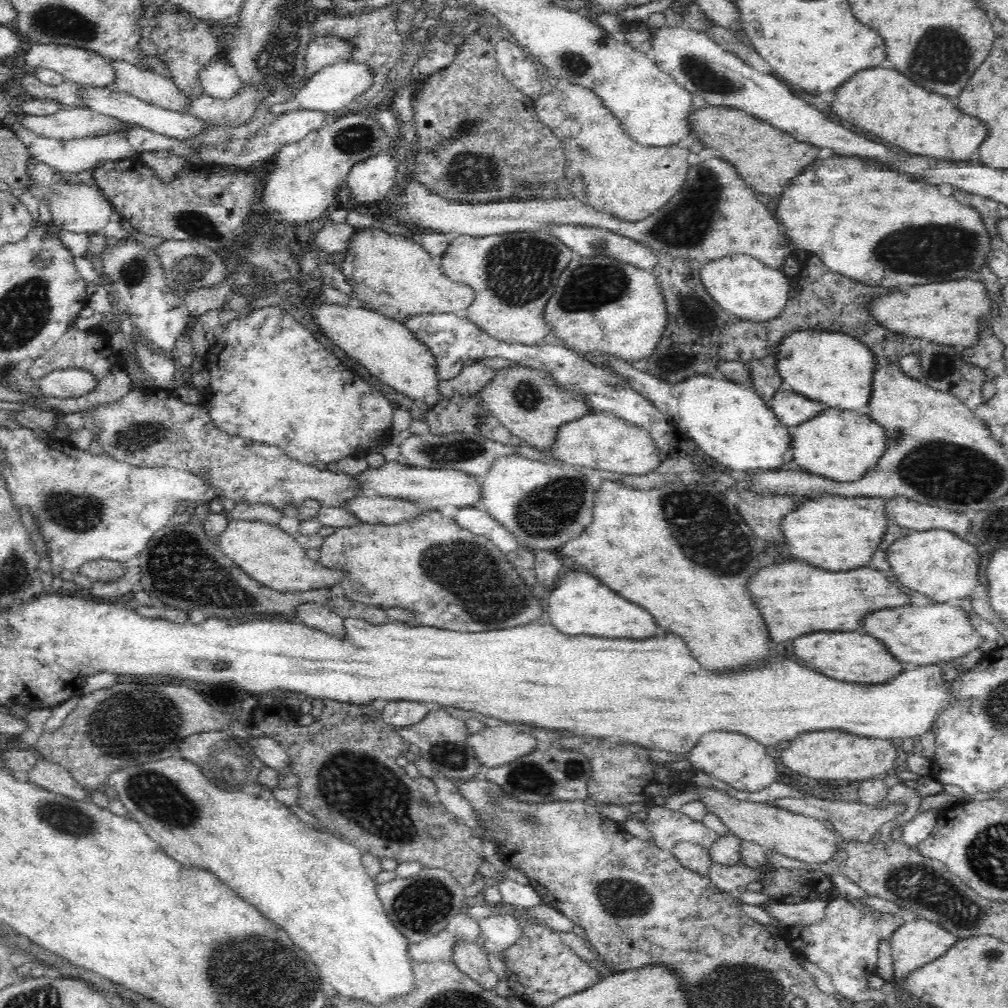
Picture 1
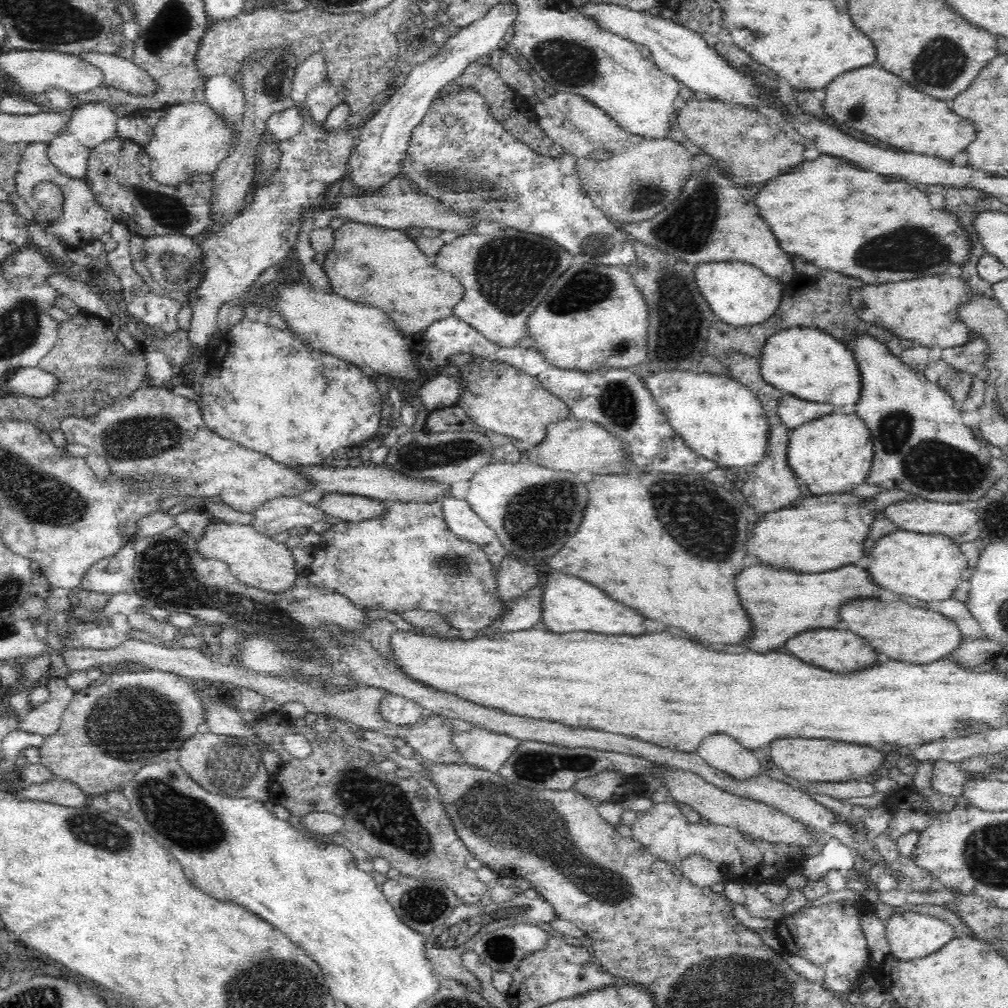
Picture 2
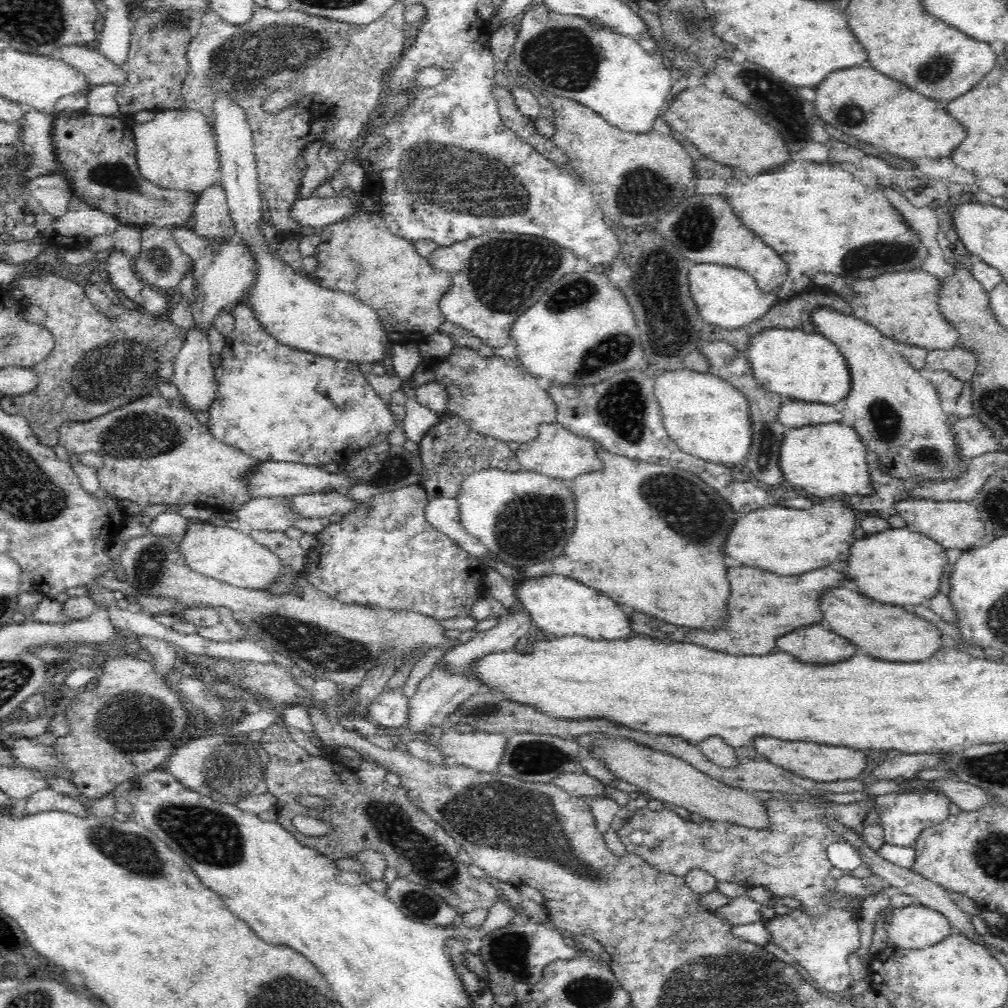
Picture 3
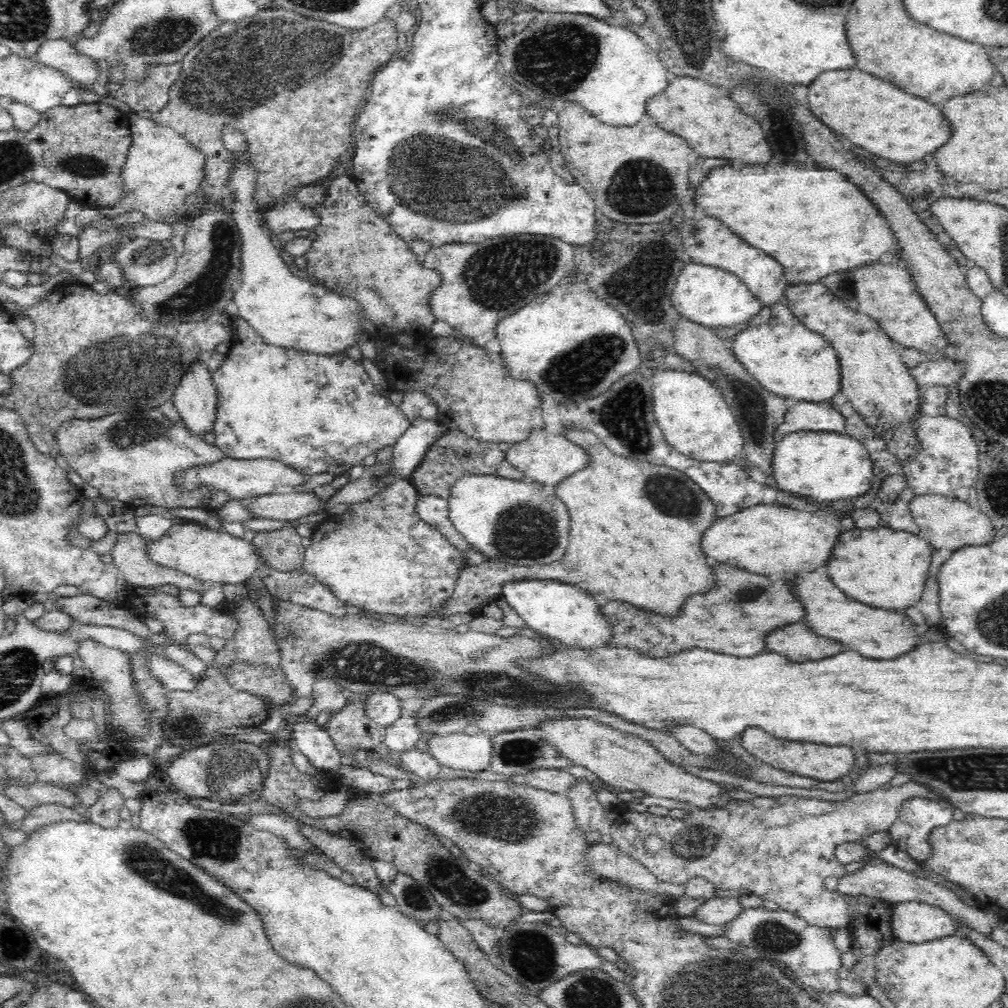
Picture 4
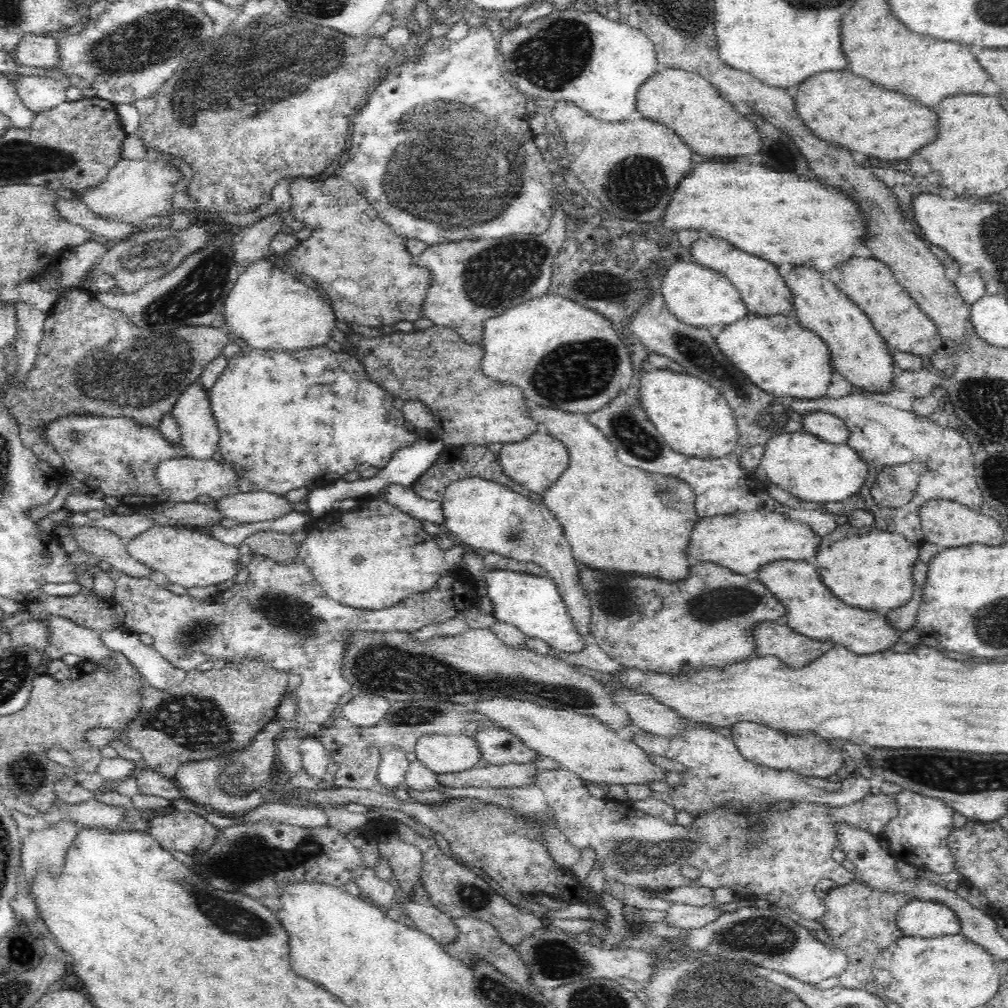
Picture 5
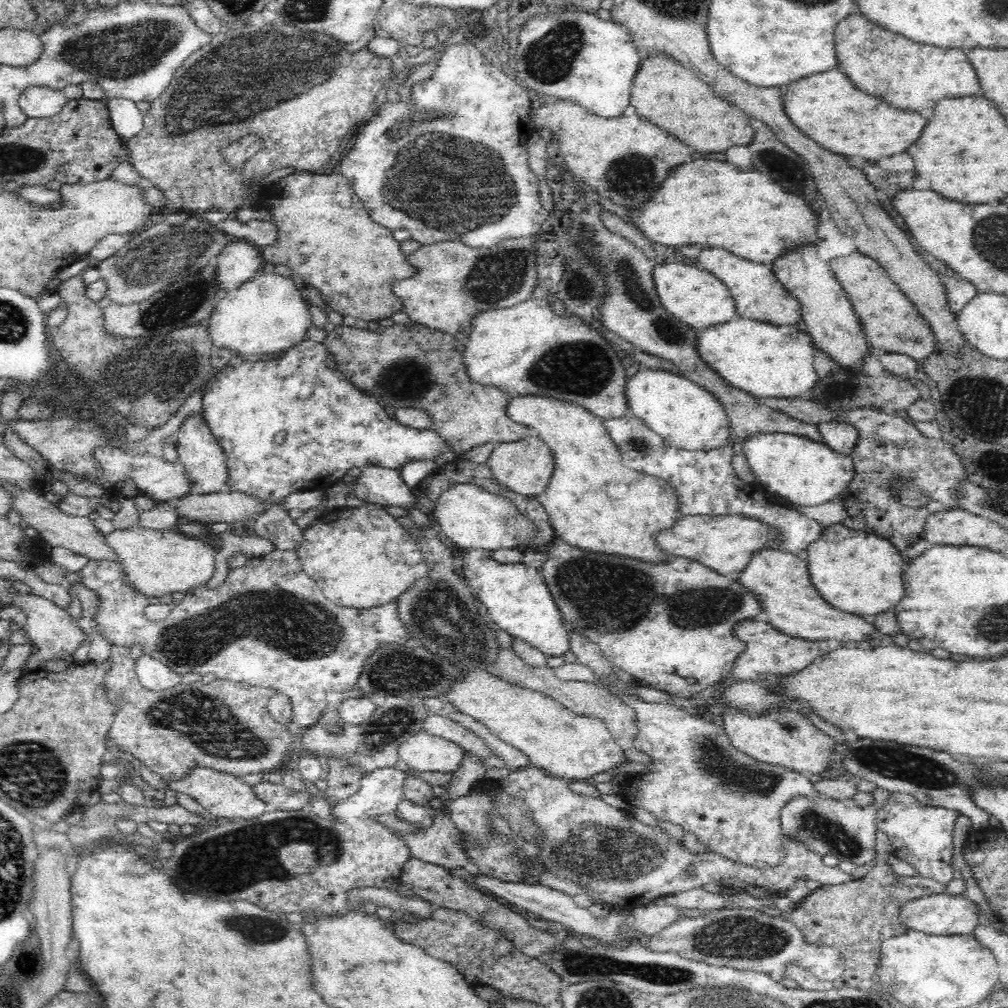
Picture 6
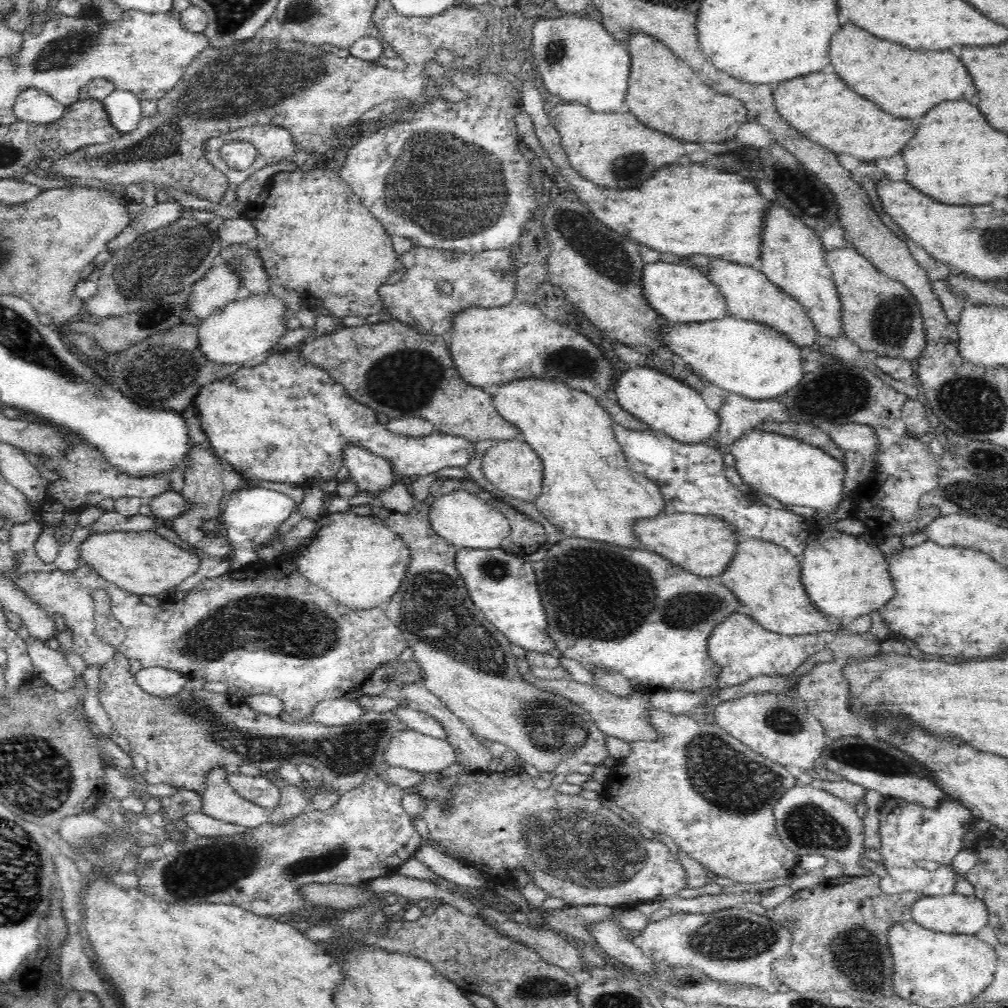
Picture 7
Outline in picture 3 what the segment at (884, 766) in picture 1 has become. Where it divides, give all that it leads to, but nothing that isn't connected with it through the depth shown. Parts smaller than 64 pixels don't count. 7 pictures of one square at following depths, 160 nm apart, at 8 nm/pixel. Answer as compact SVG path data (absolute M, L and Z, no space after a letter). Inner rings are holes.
M774 737L758 738L753 741L756 754L776 766L781 766L802 778L816 782L834 782L853 779L864 772L868 758L862 749L845 746L820 744L812 741L791 741Z

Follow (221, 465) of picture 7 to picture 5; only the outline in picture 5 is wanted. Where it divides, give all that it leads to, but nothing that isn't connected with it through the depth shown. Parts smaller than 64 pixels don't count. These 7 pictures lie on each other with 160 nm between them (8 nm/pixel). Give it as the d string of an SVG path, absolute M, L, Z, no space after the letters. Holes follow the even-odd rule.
M198 379L185 388L170 411L178 421L185 456L207 459L214 455L219 441L209 390Z

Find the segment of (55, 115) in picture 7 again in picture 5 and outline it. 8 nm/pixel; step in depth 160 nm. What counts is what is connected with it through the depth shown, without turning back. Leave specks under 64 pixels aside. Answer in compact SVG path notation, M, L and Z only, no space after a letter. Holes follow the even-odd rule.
M8 73L6 76L15 87L19 102L25 105L33 115L50 111L66 101L67 86L62 80L48 76L24 76L20 73Z

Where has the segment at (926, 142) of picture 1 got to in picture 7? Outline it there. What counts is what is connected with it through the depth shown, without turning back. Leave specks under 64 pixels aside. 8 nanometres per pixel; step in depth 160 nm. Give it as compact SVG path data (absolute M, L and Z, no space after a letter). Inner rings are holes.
M814 72L798 80L781 81L775 86L774 99L778 113L806 138L830 148L830 152L850 154L860 160L878 160L902 152L914 138L916 124L880 110L874 102L850 90L838 74Z

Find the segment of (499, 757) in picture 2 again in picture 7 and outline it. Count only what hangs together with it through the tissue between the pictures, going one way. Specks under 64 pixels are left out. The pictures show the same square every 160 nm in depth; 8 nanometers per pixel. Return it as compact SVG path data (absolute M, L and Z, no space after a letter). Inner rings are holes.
M414 729L400 731L390 740L386 762L423 773L441 772L456 764L456 751L447 741L422 734Z

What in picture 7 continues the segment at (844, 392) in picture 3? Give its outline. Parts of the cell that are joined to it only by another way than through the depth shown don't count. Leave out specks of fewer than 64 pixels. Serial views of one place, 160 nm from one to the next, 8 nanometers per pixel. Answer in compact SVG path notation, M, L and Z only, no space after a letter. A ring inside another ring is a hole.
M728 316L720 320L709 320L705 323L672 323L670 328L662 332L665 336L669 352L680 356L690 365L691 370L700 374L706 380L730 393L746 396L752 400L768 400L790 392L796 388L802 378L806 376L804 370L804 348L798 346L786 333L778 329L756 322L755 320L742 320Z

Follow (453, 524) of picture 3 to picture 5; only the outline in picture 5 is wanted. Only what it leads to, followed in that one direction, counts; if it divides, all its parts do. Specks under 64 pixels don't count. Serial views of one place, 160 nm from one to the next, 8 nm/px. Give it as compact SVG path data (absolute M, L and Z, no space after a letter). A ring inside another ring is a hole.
M392 484L392 486L386 486L380 493L384 495L386 501L392 502L414 518L434 522L436 525L446 522L442 501L426 500L418 496L411 487Z

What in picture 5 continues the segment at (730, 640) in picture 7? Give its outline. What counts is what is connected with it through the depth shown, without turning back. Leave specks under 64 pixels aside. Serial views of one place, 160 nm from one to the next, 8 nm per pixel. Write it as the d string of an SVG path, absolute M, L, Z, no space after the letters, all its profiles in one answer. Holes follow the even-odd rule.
M780 621L758 623L755 636L757 648L753 656L777 656L792 668L802 668L834 647L830 641L803 636Z

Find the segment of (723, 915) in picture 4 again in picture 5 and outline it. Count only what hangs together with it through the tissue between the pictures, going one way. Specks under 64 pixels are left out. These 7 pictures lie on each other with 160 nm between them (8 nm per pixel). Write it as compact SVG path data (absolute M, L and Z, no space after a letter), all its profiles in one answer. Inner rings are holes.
M717 902L701 907L675 903L672 908L666 910L665 922L672 927L692 930L692 928L702 928L706 924L718 920L722 914L724 914L724 910Z

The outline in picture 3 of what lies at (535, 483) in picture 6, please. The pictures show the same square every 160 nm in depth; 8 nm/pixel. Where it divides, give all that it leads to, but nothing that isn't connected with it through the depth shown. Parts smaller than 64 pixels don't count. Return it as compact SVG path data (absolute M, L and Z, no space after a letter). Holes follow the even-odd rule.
M558 421L541 424L538 430L540 431L538 438L529 443L520 443L516 450L516 457L522 463L520 470L542 472L570 482L577 476L588 472L598 472L604 468L604 463L598 456L598 448L601 448L601 445L594 437L573 433L566 425Z

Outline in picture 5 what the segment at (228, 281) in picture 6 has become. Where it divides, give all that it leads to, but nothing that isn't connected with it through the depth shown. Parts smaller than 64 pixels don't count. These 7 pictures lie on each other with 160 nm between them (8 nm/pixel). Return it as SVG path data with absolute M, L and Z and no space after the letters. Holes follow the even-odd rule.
M279 211L262 217L262 220L258 220L252 226L237 229L236 236L233 238L234 257L245 268L250 261L268 256L270 242L279 233L286 232L286 230Z

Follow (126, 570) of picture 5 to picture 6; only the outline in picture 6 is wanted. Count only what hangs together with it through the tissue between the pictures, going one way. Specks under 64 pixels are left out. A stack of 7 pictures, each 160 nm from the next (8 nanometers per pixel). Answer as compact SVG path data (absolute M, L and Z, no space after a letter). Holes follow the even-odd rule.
M32 491L17 492L16 497L12 510L16 510L20 514L22 525L38 530L40 538L51 547L63 546L72 550L74 554L86 556L91 560L106 560L116 563L120 560L118 553L106 541L106 535L102 534L94 526L94 521L88 517L66 515L58 509L59 505L47 501L43 495L38 495Z

